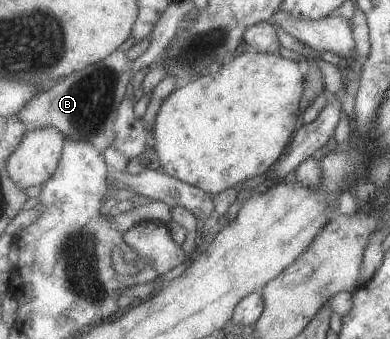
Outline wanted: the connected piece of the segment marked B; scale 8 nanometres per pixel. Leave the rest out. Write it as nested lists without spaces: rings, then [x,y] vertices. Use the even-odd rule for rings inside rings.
[[[119,49],[107,60],[61,79],[53,86],[49,84],[49,92],[42,91],[35,96],[19,112],[19,118],[23,120],[29,131],[55,126],[64,132],[68,139],[91,142],[101,152],[105,152],[109,147],[115,148],[116,124],[120,118],[120,106],[131,95],[130,82],[135,74],[134,64],[131,64],[133,60],[129,58],[129,54],[125,53]]]

